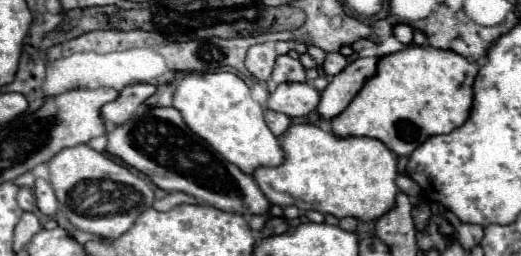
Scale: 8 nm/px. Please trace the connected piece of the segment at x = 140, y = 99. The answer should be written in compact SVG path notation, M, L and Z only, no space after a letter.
M132 84L120 90L120 96L114 102L102 106L102 118L106 124L120 126L134 118L144 116L149 108L145 106L148 96L156 92L152 84Z

